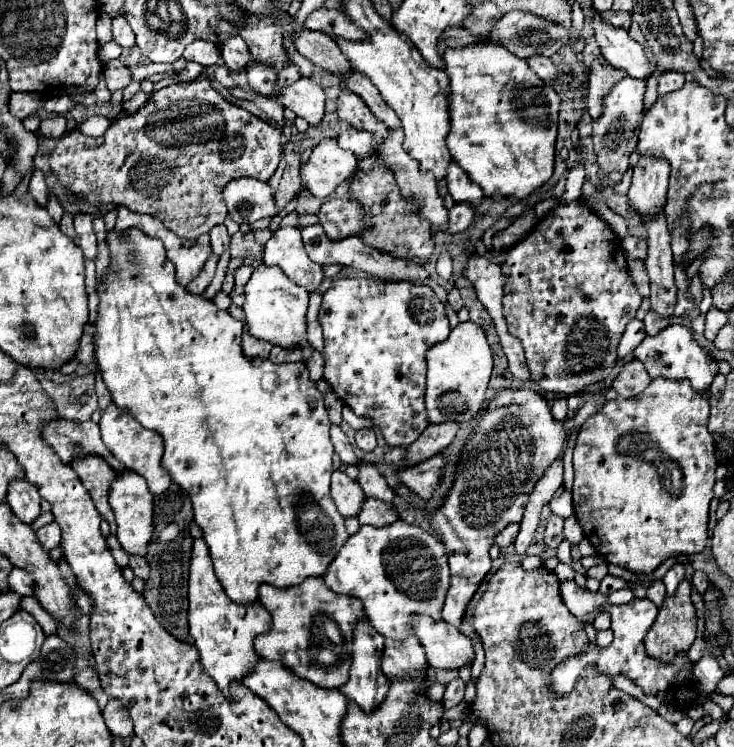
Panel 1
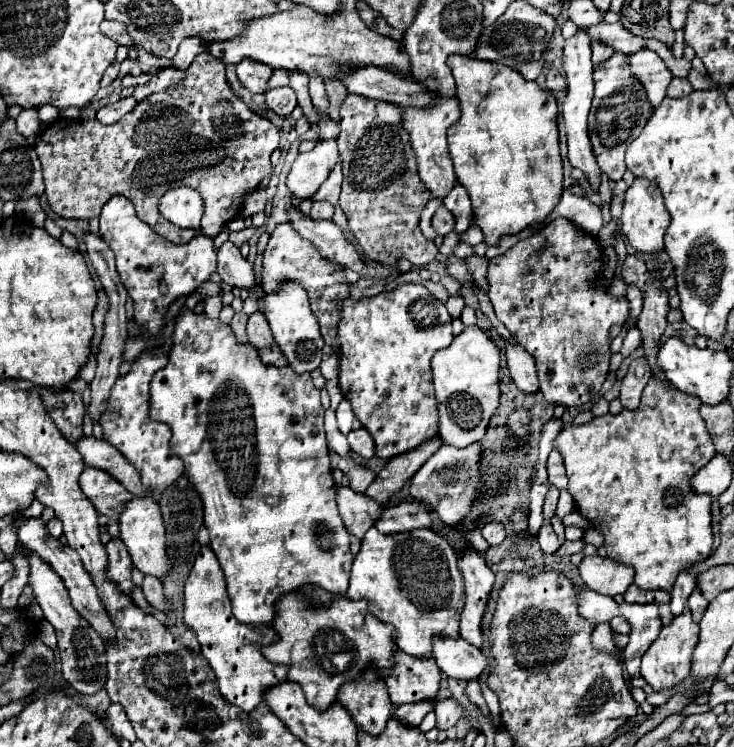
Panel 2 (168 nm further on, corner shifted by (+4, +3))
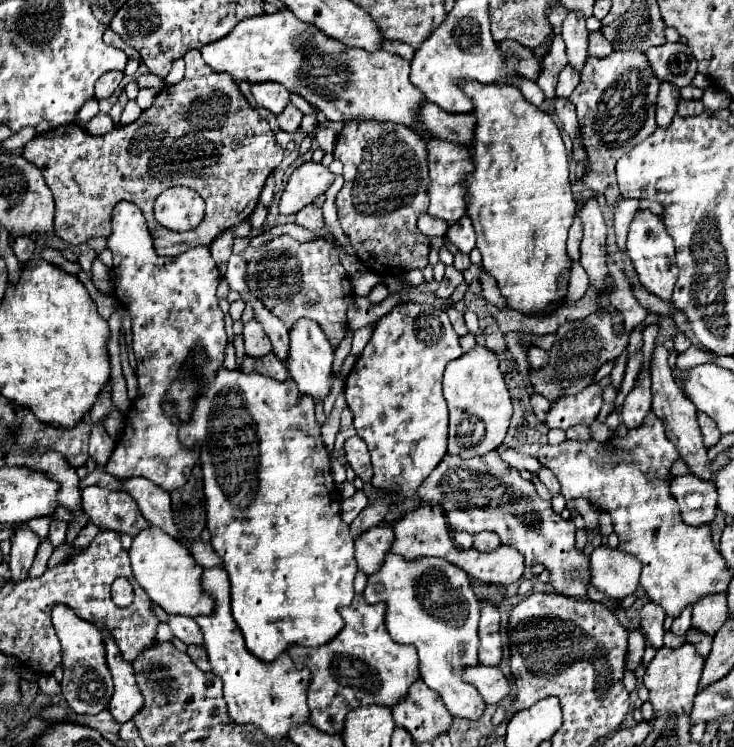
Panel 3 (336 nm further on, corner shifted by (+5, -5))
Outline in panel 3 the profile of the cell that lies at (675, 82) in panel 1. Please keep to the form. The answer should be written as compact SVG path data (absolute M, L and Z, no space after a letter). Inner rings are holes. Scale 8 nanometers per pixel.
M679 100L679 106L677 106L677 114L679 116L693 116L693 114L701 114L701 110L705 110L703 102L701 100Z

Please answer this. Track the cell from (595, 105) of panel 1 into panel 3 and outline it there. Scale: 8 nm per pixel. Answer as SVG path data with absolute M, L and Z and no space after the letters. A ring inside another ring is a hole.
M591 32L589 34L589 48L591 48L589 54L595 56L595 58L605 58L605 56L609 56L613 52L611 42L601 32Z

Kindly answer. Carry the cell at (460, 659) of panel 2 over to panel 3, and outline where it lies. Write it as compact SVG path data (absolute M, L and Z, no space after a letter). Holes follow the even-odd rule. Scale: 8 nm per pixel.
M483 664L467 666L463 668L461 678L473 684L487 704L501 702L509 692L509 682L497 666L483 666Z

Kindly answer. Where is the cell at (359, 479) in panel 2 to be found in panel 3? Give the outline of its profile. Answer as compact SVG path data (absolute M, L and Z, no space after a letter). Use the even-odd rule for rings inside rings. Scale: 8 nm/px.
M357 490L351 498L343 500L343 508L341 508L341 516L347 524L351 524L355 520L355 516L367 506L367 494L363 490Z

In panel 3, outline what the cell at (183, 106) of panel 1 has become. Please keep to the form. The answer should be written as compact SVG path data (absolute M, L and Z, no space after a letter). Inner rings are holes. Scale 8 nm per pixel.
M189 50L185 64L185 78L177 86L161 90L157 108L143 110L135 122L117 126L103 136L89 136L79 124L59 126L37 134L23 148L23 156L39 168L53 192L53 230L59 238L69 244L81 244L95 236L109 236L113 206L129 200L141 208L157 254L177 256L195 246L209 246L223 230L251 216L265 180L283 160L283 150L275 142L267 120L247 104L229 74L209 70L199 50ZM195 114L199 128L193 126ZM167 148L169 154L163 154ZM173 186L197 190L207 204L201 226L189 234L163 230L153 218L157 194Z

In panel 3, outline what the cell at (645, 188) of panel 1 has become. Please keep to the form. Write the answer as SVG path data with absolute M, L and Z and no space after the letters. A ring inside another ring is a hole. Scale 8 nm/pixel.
M639 210L631 222L629 236L627 236L627 246L625 246L641 284L655 296L669 300L675 280L677 280L677 264L675 264L675 248L673 248L673 238L667 234L661 218L653 214L651 210Z

